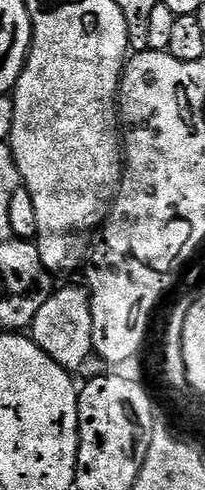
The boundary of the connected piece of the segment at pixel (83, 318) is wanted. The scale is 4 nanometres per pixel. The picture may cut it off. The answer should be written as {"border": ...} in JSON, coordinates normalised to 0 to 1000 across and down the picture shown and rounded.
{"border":[[[288,584],[215,614],[195,639],[176,639],[156,669],[166,702],[273,745],[293,745],[346,761],[395,759],[420,747],[424,733],[459,724],[459,673],[449,671],[449,631],[439,629],[439,604],[415,584],[302,586]]]}

